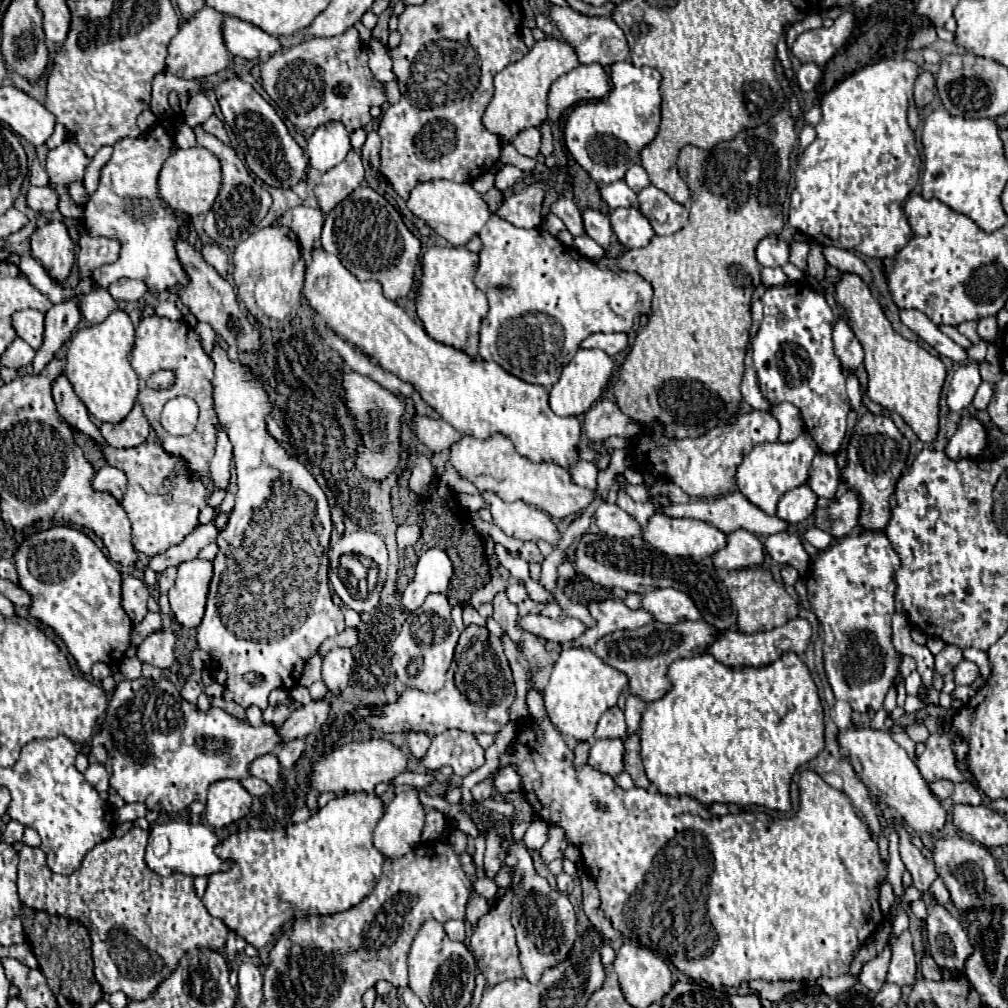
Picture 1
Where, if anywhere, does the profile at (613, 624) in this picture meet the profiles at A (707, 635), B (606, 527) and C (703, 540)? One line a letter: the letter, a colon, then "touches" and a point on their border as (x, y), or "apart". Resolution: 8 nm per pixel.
A: touches (619, 629)
B: apart
C: apart

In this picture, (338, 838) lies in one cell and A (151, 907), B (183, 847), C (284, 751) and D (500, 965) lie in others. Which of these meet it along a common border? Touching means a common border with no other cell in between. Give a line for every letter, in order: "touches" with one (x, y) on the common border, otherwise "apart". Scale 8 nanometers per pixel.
A: touches (212, 915)
B: touches (221, 859)
C: apart
D: apart

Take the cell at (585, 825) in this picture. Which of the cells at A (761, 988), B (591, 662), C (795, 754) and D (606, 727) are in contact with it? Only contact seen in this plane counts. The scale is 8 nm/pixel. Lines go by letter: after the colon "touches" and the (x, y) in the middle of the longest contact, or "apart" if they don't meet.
A: touches (772, 981)
B: touches (549, 720)
C: touches (680, 795)
D: apart

